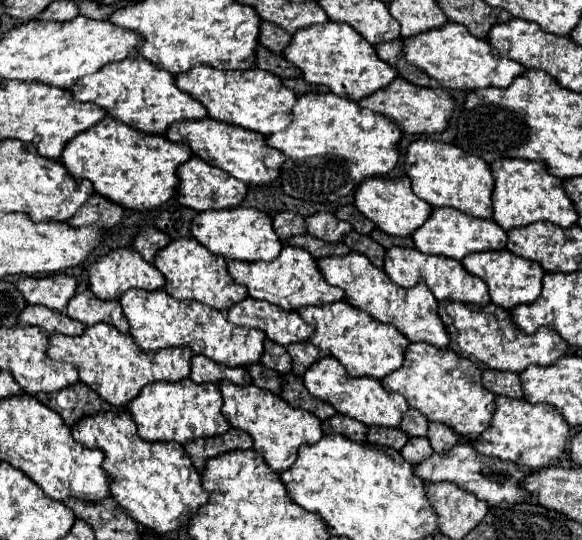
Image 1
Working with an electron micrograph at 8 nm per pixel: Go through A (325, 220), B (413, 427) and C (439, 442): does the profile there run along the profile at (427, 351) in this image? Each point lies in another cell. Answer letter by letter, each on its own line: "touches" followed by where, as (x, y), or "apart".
A: apart
B: touches (420, 413)
C: touches (445, 425)

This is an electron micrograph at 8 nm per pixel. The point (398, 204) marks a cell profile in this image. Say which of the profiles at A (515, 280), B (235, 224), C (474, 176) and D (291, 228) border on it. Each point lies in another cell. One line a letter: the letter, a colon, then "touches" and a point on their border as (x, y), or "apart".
A: apart
B: apart
C: touches (416, 194)
D: apart

